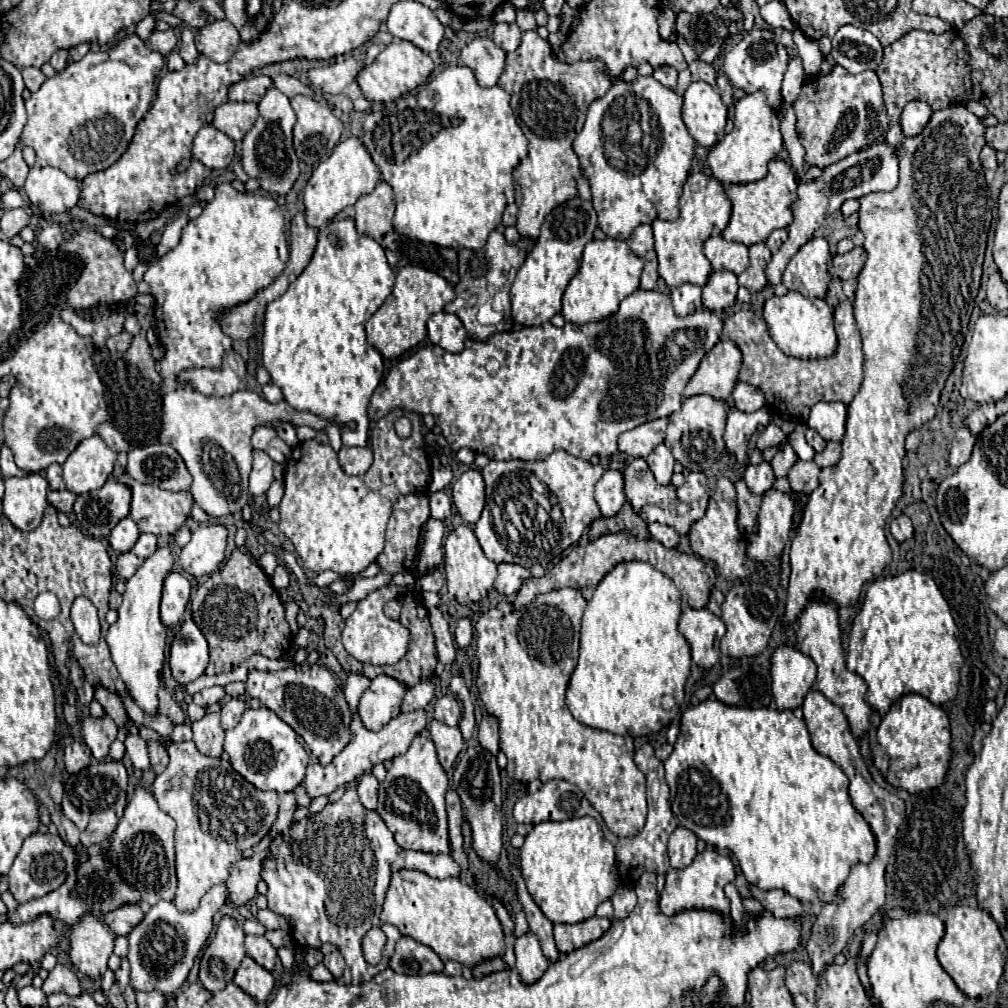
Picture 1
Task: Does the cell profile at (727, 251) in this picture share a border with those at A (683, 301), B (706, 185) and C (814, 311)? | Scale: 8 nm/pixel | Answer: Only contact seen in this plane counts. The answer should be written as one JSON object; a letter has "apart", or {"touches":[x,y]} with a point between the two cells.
{"A":"apart","B":{"touches":[703,251]},"C":"apart"}

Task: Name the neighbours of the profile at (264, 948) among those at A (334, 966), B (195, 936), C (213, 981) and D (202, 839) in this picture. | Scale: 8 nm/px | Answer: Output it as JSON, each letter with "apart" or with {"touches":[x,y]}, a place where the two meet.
{"A":"apart","B":"apart","C":{"touches":[244,945]},"D":"apart"}

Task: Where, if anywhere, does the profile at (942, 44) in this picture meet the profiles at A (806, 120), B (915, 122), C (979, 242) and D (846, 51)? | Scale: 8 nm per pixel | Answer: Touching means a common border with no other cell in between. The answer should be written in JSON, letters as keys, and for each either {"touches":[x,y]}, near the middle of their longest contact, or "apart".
{"A":{"touches":[882,96]},"B":{"touches":[915,100]},"C":{"touches":[949,106]},"D":{"touches":[881,58]}}

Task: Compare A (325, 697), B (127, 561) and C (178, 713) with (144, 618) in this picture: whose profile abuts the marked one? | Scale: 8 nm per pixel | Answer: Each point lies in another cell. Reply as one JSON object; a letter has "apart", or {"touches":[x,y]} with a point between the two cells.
{"A":"apart","B":{"touches":[135,571]},"C":{"touches":[157,698]}}

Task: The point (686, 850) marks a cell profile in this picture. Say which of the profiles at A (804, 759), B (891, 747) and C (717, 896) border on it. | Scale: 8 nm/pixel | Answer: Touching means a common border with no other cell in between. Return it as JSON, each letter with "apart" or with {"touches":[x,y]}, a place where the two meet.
{"A":{"touches":[689,830]},"B":"apart","C":{"touches":[687,865]}}

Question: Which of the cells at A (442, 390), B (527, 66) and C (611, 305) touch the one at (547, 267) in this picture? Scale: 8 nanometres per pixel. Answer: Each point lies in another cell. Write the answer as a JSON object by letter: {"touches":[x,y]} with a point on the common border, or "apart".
{"A":{"touches":[536,326]},"B":{"touches":[549,212]},"C":{"touches":[573,275]}}

